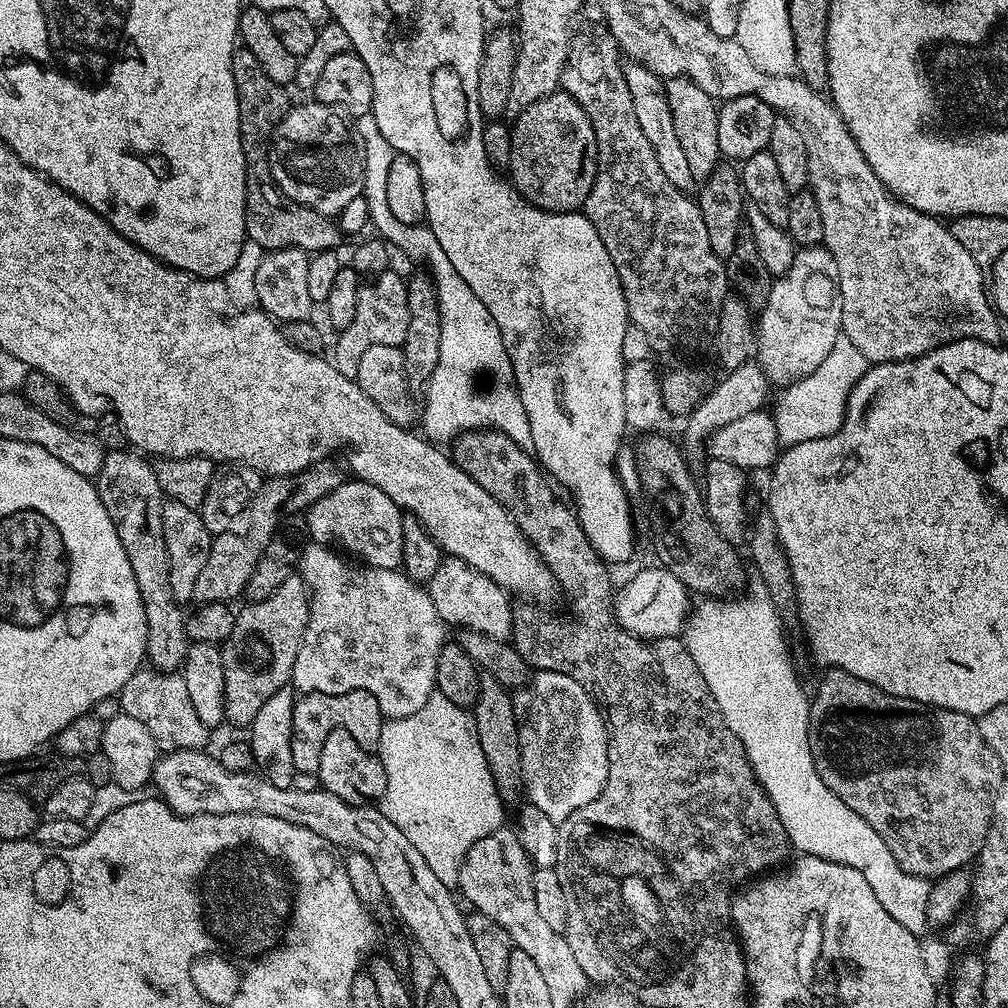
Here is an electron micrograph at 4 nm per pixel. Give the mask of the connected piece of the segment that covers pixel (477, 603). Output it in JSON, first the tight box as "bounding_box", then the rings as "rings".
{"bounding_box":[426,558,514,641],"rings":[[[455,558],[441,559],[436,573],[427,580],[426,587],[430,602],[434,602],[434,610],[438,610],[445,625],[457,624],[457,629],[468,629],[505,641],[511,637],[514,604],[509,593],[498,586],[498,582],[494,582],[489,576],[483,576],[466,562]]]}

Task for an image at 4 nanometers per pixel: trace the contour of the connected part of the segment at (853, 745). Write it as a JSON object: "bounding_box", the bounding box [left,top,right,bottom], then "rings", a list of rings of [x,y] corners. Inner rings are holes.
{"bounding_box":[808,668,1006,878],"rings":[[[830,668],[823,674],[825,675],[824,681],[821,682],[816,696],[814,692],[811,697],[808,710],[810,754],[814,758],[814,766],[822,778],[822,782],[826,782],[826,786],[830,786],[830,790],[834,790],[834,794],[838,794],[838,798],[842,798],[842,802],[846,802],[846,806],[850,806],[850,810],[854,810],[854,814],[866,818],[866,822],[870,822],[870,826],[874,826],[874,830],[878,830],[878,834],[884,839],[886,846],[890,846],[890,854],[894,854],[894,862],[898,862],[898,866],[906,874],[939,878],[971,865],[979,857],[982,846],[986,842],[986,834],[990,830],[992,821],[994,798],[998,794],[1002,782],[1006,779],[1006,769],[998,762],[994,750],[990,750],[990,746],[986,746],[980,733],[979,723],[973,717],[961,712],[936,708],[932,704],[923,704],[914,702],[910,698],[898,698],[894,694],[886,694],[886,690],[878,690],[878,686],[874,686],[862,678],[854,678],[854,674],[841,668]]]}

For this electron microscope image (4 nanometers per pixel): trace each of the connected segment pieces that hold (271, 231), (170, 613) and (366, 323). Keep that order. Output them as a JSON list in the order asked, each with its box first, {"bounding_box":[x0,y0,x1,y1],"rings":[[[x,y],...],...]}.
[{"bounding_box":[232,47,342,254],"rings":[[[237,47],[235,54],[232,55],[232,69],[234,70],[234,86],[236,87],[236,93],[238,94],[238,110],[240,111],[240,135],[244,137],[244,157],[248,163],[248,181],[246,182],[246,206],[244,207],[244,234],[245,237],[251,243],[262,246],[266,250],[275,250],[277,248],[300,248],[303,252],[309,254],[315,254],[318,252],[326,252],[329,250],[339,249],[340,239],[342,239],[342,233],[340,230],[340,225],[335,219],[329,218],[327,216],[320,216],[314,210],[309,208],[304,208],[301,204],[296,204],[290,198],[286,198],[281,192],[280,188],[276,183],[272,181],[272,175],[268,169],[268,144],[266,141],[271,137],[272,130],[275,128],[276,123],[283,118],[288,113],[290,107],[290,101],[288,101],[288,96],[286,93],[285,85],[274,82],[262,71],[262,66],[258,62],[258,58],[254,58],[254,54],[250,54],[250,50],[246,47]]]},{"bounding_box":[94,450,190,672],"rings":[[[132,450],[108,452],[94,483],[98,498],[102,498],[102,506],[106,506],[106,514],[110,514],[110,522],[114,522],[114,530],[118,530],[122,550],[126,550],[126,558],[130,558],[134,582],[138,582],[138,594],[142,594],[148,631],[147,663],[161,672],[174,672],[183,665],[190,641],[186,612],[180,609],[183,608],[181,601],[176,600],[170,590],[166,538],[162,534],[162,506],[166,497],[158,486],[155,467],[147,462],[143,455]]]},{"bounding_box":[330,270,408,377],"rings":[[[395,270],[384,272],[371,282],[361,283],[358,290],[358,310],[354,313],[354,322],[339,333],[336,349],[330,353],[332,365],[342,374],[356,377],[358,362],[362,362],[362,354],[370,350],[370,346],[403,345],[408,325],[408,285],[405,277],[400,277]]]}]

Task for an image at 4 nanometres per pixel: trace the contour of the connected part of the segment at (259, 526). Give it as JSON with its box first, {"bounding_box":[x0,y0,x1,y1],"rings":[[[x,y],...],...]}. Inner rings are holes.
{"bounding_box":[192,462,342,604],"rings":[[[321,462],[312,464],[306,471],[296,472],[292,476],[274,476],[265,479],[258,494],[251,499],[246,509],[234,518],[232,528],[213,537],[210,546],[210,558],[198,574],[198,582],[194,582],[192,600],[200,604],[214,602],[232,602],[235,596],[244,596],[244,587],[258,566],[258,558],[262,550],[270,542],[280,525],[288,517],[307,511],[314,502],[333,492],[342,482],[341,477],[330,476],[328,464]]]}

